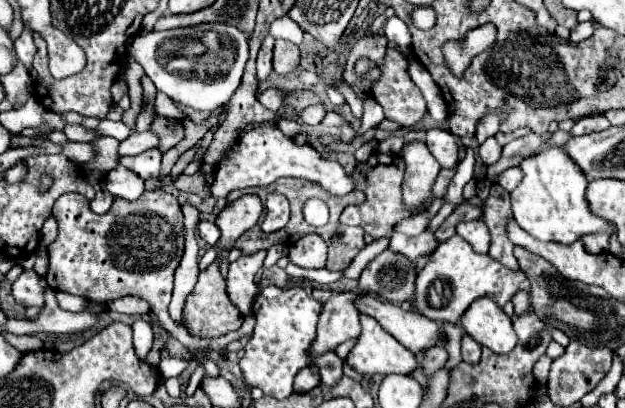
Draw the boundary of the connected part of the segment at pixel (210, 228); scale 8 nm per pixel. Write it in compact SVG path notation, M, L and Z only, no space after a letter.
M202 221L202 223L198 225L198 231L200 231L200 237L202 237L208 245L214 245L214 243L218 241L218 237L220 237L218 227L216 227L214 223L210 223L210 221Z

